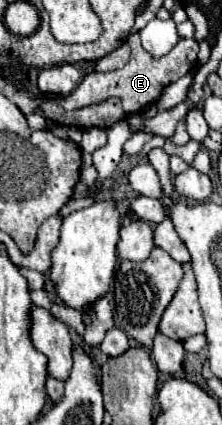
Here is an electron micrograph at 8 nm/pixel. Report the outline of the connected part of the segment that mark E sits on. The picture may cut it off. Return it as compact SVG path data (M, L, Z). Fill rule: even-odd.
M137 32L129 36L129 46L131 46L131 60L127 62L125 68L113 72L89 72L71 94L59 96L59 106L63 106L65 110L75 110L89 104L105 102L109 98L121 98L121 104L127 114L143 112L149 104L155 104L159 100L165 86L173 84L177 78L181 78L193 68L199 52L199 42L195 38L179 38L179 42L173 46L169 54L155 58L141 46Z

